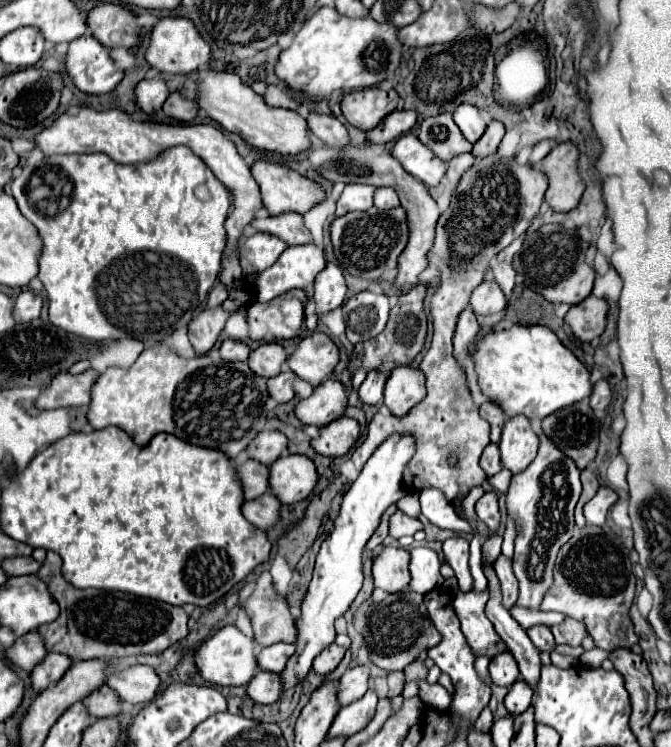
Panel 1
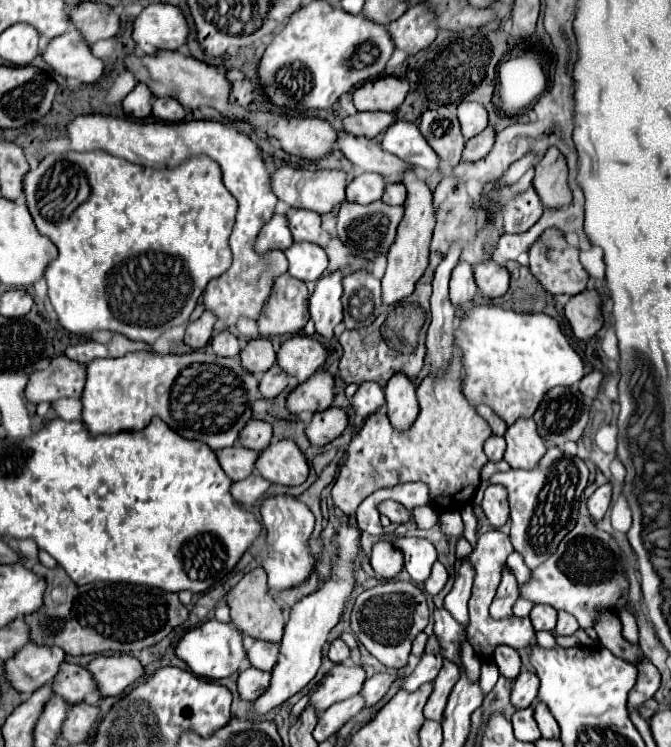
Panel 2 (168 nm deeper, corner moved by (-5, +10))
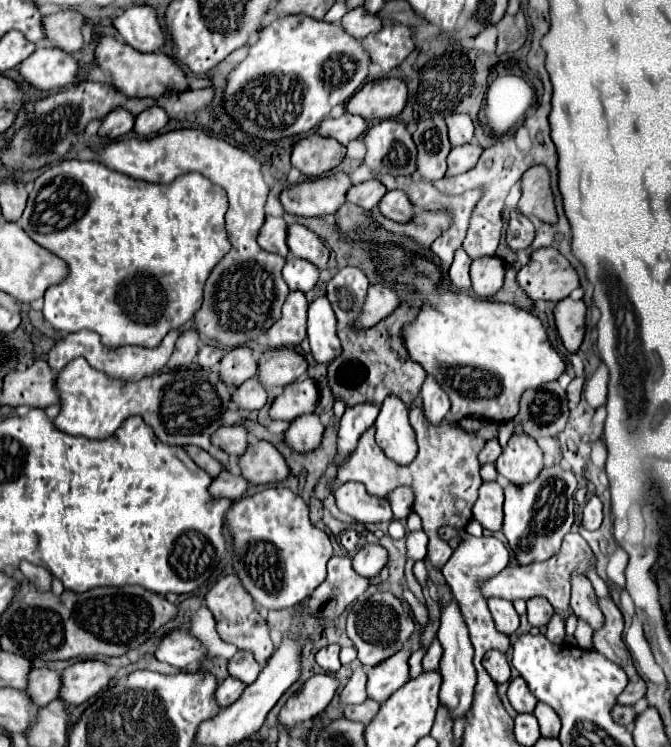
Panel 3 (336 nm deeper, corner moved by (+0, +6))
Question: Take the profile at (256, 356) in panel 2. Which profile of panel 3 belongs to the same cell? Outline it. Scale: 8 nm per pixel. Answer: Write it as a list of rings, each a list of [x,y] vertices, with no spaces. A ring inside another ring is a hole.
[[[247,346],[233,348],[221,358],[219,376],[229,390],[241,386],[245,380],[253,378],[255,374],[257,374],[257,360],[253,358],[253,354]]]

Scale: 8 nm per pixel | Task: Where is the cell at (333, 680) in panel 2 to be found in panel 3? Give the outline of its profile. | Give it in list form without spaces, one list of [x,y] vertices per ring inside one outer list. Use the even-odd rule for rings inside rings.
[[[317,674],[311,676],[297,696],[289,696],[285,706],[279,712],[279,726],[291,728],[295,724],[313,720],[317,714],[321,714],[327,704],[333,700],[335,690],[339,686],[339,680],[331,674]]]

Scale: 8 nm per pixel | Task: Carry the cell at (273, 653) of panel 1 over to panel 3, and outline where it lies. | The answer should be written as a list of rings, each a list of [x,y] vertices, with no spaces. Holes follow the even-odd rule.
[[[237,652],[229,664],[227,664],[227,670],[233,678],[241,680],[243,684],[251,684],[253,680],[257,680],[259,672],[261,672],[261,666],[253,660],[253,654],[251,652]]]

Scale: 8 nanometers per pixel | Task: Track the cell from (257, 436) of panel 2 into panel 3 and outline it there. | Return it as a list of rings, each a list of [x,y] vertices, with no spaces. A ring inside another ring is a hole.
[[[221,426],[211,436],[211,444],[225,450],[229,456],[241,456],[247,446],[247,430],[243,426]]]

